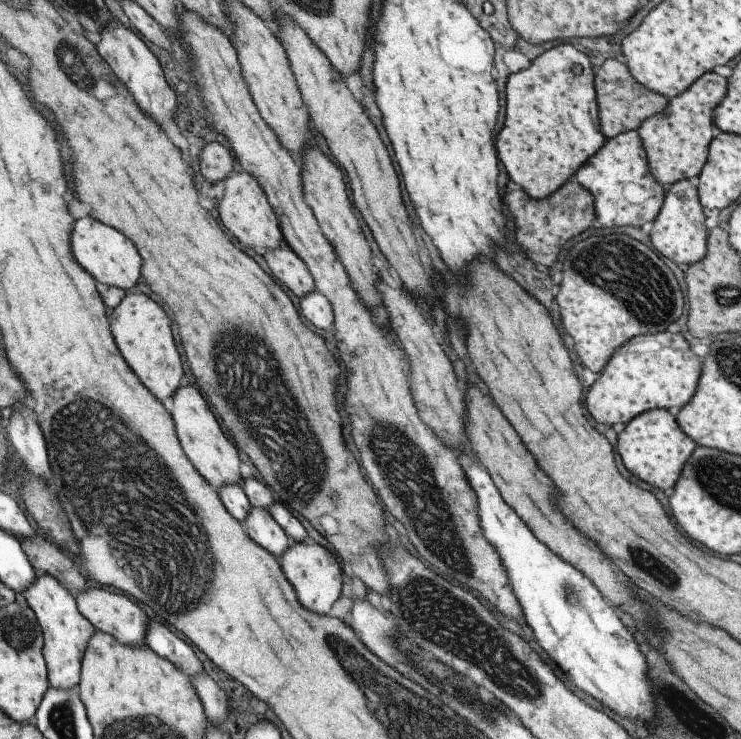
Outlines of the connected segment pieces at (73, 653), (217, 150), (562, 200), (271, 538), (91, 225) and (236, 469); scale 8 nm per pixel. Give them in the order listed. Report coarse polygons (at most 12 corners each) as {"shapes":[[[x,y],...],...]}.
{"shapes":[[[49,575],[23,593],[49,685],[77,687],[94,626]],[[212,142],[200,154],[208,182],[224,182],[234,171],[230,152]],[[574,178],[545,199],[524,190],[504,204],[516,242],[552,266],[593,230],[594,198]],[[251,506],[248,536],[278,560],[292,541],[269,511]],[[94,218],[74,222],[76,262],[128,291],[142,258],[124,234]],[[196,386],[173,394],[188,460],[218,491],[243,480],[240,454]]]}

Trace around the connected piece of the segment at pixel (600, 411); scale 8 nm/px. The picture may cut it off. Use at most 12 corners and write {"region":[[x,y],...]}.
{"region":[[682,333],[635,336],[586,394],[602,424],[694,396],[702,359]]}

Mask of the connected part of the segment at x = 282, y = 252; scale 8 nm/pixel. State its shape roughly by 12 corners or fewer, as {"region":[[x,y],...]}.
{"region":[[286,244],[265,250],[269,274],[298,298],[316,291],[306,263]]}

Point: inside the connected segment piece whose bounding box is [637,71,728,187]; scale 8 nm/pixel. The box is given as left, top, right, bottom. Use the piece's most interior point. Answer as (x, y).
(677, 140)

